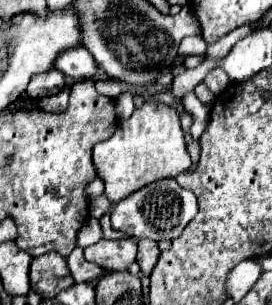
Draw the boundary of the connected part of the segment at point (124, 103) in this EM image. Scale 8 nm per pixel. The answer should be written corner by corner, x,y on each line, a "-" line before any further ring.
122,93
118,99
116,99
116,113
118,113
118,119
128,119
134,111
134,103
132,103
132,95
130,93

